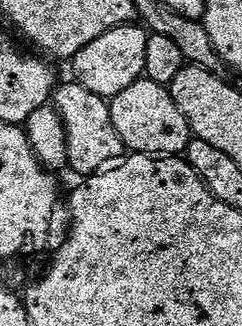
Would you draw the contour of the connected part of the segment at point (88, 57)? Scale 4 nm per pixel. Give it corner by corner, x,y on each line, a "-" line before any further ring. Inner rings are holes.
129,25
110,29
110,33
102,33
95,41
90,41
86,49
82,49
70,60
71,78
82,85
82,89
90,89
98,97
111,100
118,93
130,89
139,79
145,78
146,41
149,32
140,25

